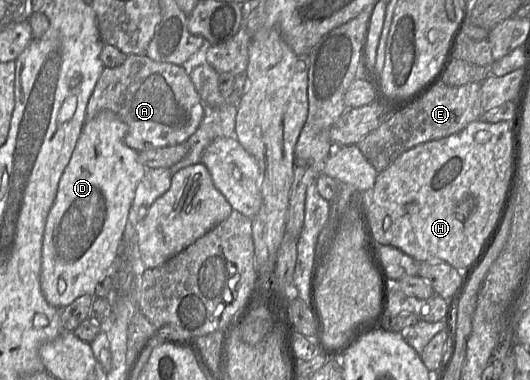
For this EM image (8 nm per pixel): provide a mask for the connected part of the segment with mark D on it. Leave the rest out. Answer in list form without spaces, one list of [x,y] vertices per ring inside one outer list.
[[[103,110],[99,112],[94,118],[86,121],[70,161],[60,178],[56,198],[46,220],[42,242],[42,261],[40,272],[40,285],[44,297],[50,305],[60,310],[64,309],[80,296],[93,295],[96,285],[106,277],[113,277],[118,272],[119,268],[124,264],[124,250],[126,247],[126,241],[128,240],[123,238],[124,232],[129,222],[129,214],[134,201],[136,188],[143,178],[146,170],[150,168],[146,167],[139,160],[139,154],[136,150],[126,145],[125,137],[127,132],[127,124],[123,122],[115,113],[110,110]]]

